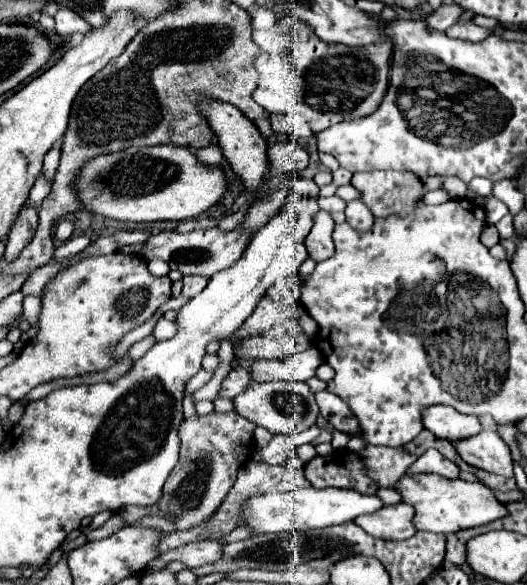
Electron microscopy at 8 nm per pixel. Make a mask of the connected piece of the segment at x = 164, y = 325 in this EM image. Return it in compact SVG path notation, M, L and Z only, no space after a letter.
M160 318L158 322L156 322L156 326L154 326L154 330L152 330L152 336L160 342L160 340L168 340L168 338L172 338L176 334L176 324L174 322L170 322L170 320L166 320L166 318Z

